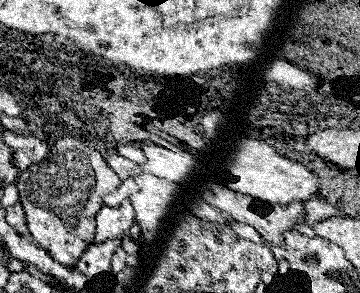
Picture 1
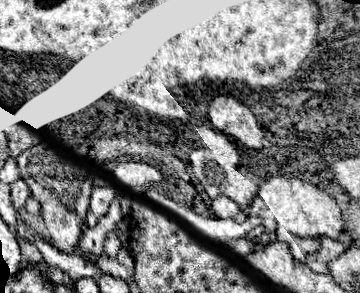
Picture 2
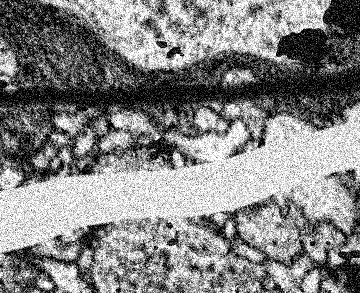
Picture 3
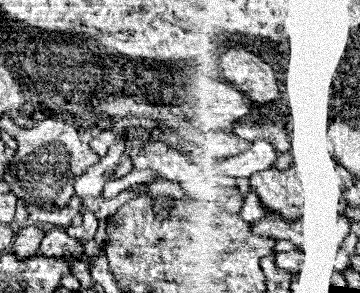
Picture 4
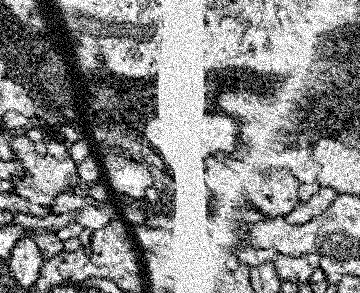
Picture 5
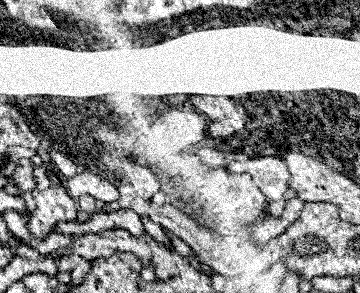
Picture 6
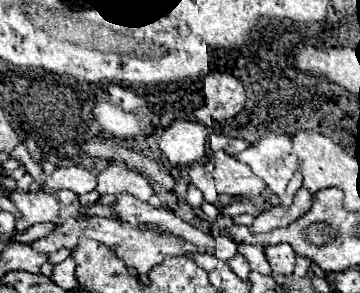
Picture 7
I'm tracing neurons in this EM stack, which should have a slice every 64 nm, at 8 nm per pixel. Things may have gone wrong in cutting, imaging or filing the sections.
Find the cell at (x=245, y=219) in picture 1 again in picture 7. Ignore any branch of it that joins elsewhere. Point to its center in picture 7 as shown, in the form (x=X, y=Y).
(x=235, y=178)

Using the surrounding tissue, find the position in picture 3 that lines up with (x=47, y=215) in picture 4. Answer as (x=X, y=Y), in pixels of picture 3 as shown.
(x=22, y=152)

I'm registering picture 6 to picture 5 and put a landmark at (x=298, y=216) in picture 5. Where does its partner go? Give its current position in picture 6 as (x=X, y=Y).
(x=268, y=228)

